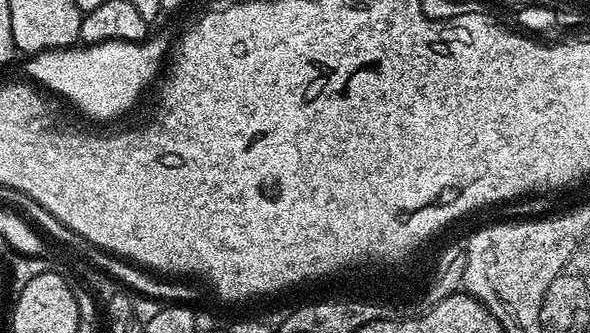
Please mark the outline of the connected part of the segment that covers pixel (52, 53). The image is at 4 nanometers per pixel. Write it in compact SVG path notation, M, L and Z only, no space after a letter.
M160 34L142 42L94 42L62 50L44 50L31 55L25 61L28 63L24 70L33 78L33 83L41 82L46 89L69 98L86 117L116 118L139 100L140 93L159 72L160 61L169 54L168 38Z

